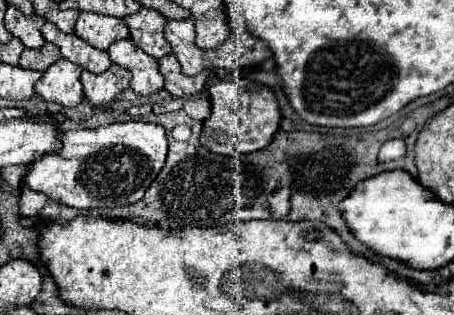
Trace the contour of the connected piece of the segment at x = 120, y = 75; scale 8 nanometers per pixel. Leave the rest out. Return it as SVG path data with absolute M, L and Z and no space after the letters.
M112 64L102 74L84 70L80 82L84 86L84 96L90 100L90 104L102 106L112 102L120 92L124 92L130 84L130 78L132 72L128 68L120 68L118 64Z

